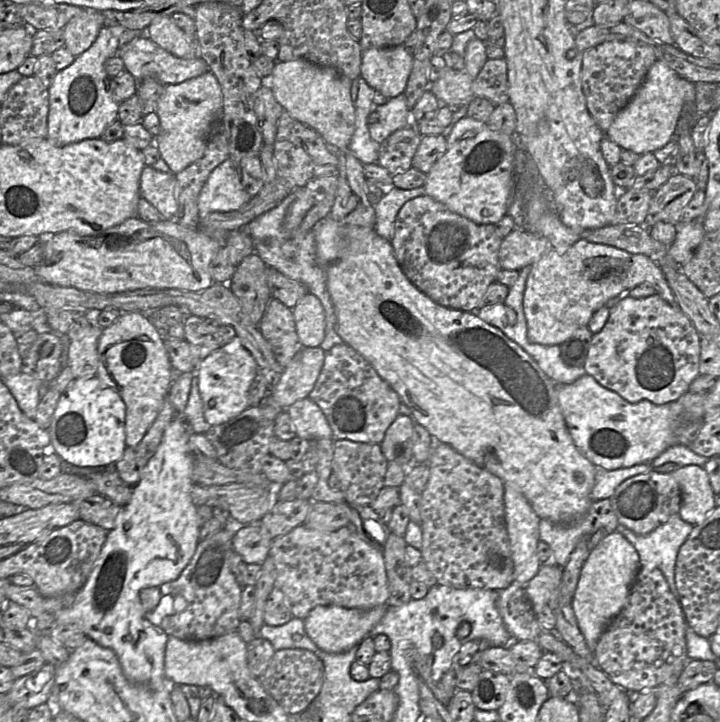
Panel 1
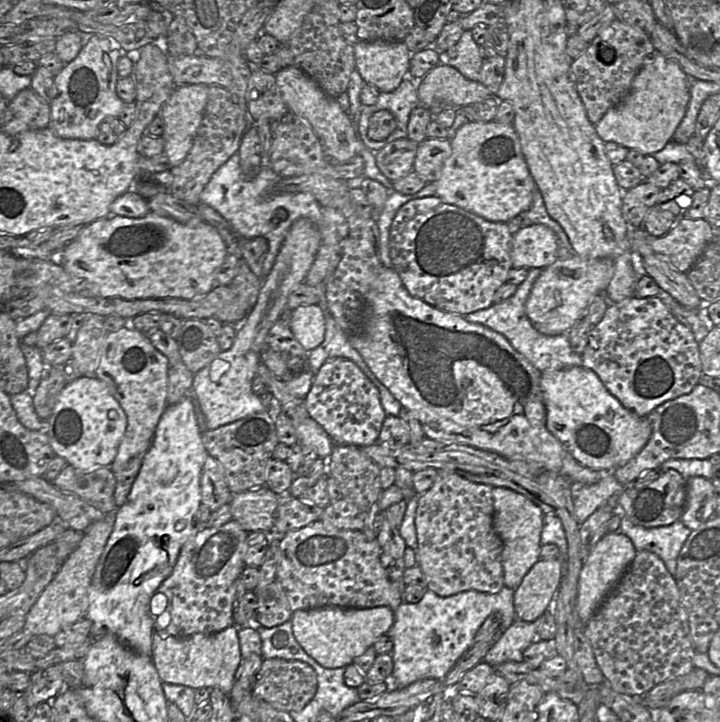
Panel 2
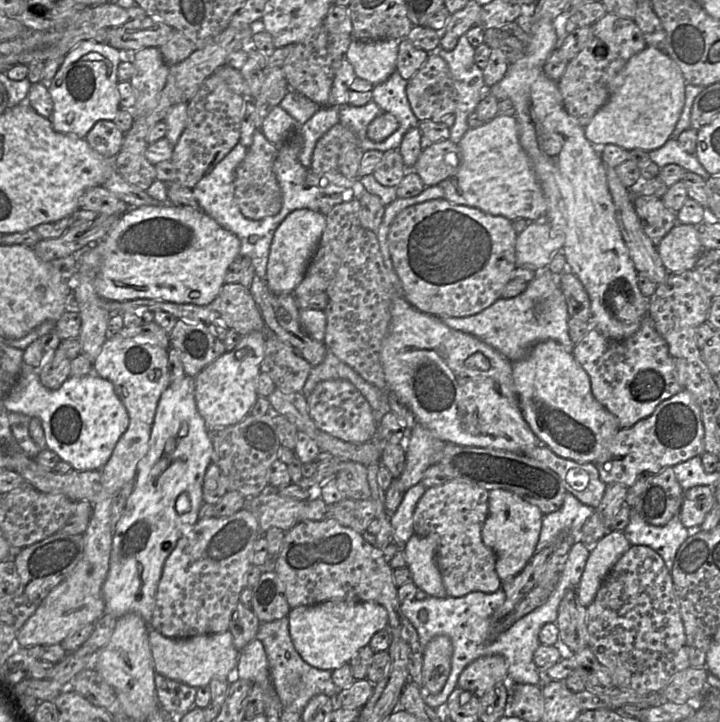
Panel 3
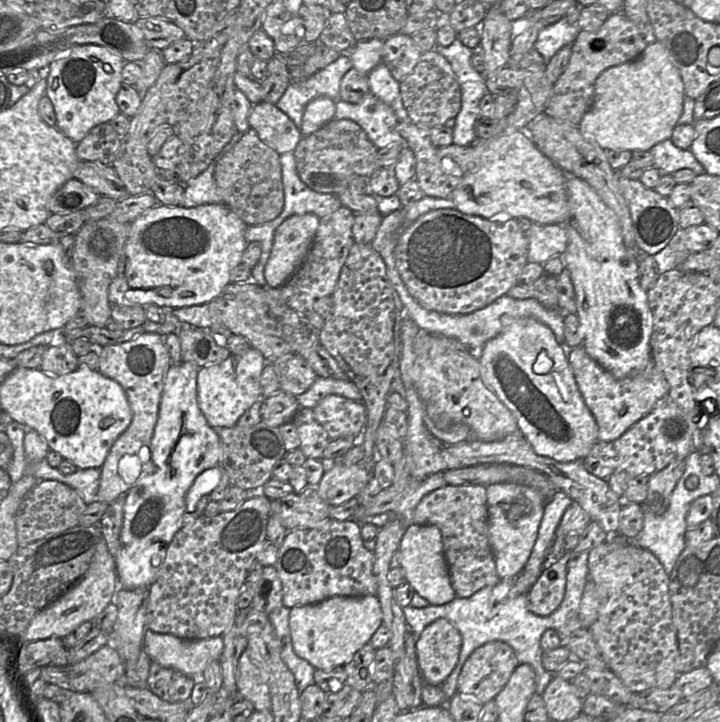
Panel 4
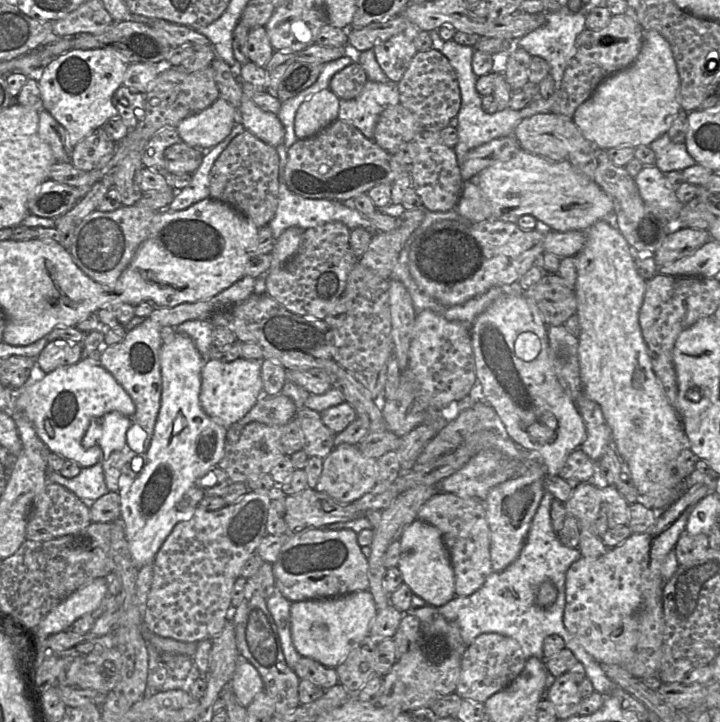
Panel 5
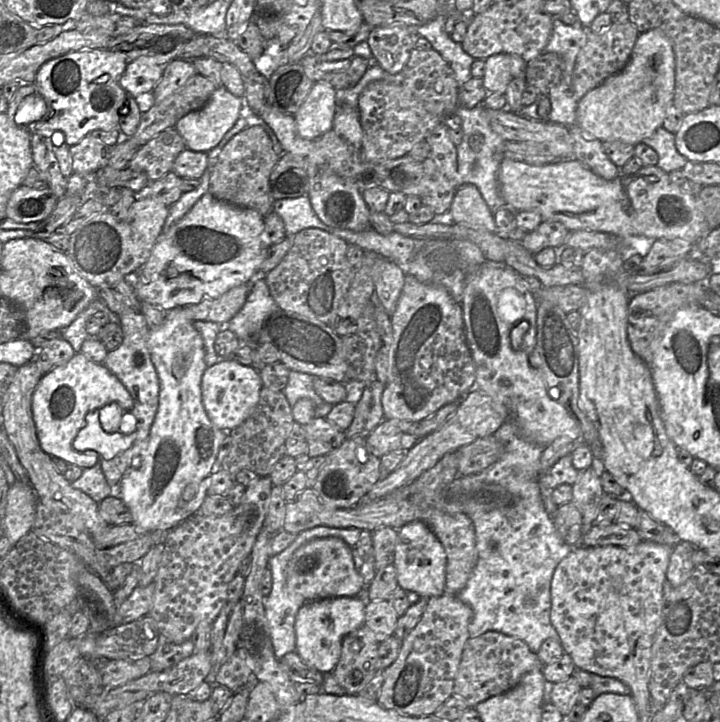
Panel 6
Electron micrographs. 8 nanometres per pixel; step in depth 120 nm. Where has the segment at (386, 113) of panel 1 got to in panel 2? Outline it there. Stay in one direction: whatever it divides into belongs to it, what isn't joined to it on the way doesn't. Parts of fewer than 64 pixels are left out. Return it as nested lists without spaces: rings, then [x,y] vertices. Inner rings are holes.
[[[405,75],[401,84],[392,92],[380,92],[378,99],[373,105],[361,105],[364,111],[387,110],[395,118],[396,128],[385,139],[388,143],[407,137],[407,126],[411,111],[418,107],[418,80]]]

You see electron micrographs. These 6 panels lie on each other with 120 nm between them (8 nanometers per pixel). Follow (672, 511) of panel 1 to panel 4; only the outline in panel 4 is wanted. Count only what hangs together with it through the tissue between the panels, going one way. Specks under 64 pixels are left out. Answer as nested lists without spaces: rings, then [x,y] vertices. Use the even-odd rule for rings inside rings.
[[[685,460],[670,463],[650,476],[646,499],[641,505],[643,511],[663,515],[670,504],[670,496],[685,470]]]

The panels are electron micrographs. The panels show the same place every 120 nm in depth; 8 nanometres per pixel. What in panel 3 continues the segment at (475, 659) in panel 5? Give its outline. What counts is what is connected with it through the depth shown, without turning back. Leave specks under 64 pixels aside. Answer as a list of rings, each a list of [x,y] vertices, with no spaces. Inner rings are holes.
[[[495,654],[471,662],[461,672],[457,685],[480,699],[489,689],[507,680],[508,662],[502,655]]]

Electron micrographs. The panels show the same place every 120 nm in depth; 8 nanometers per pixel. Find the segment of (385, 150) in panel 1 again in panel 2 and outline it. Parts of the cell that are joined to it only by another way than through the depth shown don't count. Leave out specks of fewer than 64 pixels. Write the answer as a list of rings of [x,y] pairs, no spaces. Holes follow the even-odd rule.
[[[407,137],[388,143],[374,152],[379,170],[392,182],[405,177],[414,170],[417,146]]]

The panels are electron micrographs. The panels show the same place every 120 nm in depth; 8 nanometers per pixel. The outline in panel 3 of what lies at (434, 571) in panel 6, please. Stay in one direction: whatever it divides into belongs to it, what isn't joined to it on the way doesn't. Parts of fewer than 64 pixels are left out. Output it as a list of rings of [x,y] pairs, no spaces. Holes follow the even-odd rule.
[[[435,533],[425,537],[413,534],[401,549],[413,584],[429,596],[445,598],[448,595],[436,563],[438,544],[439,536]]]

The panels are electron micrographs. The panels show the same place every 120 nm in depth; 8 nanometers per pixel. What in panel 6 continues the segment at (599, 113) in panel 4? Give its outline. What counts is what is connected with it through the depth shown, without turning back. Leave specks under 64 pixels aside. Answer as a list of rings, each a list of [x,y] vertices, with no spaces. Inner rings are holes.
[[[660,30],[640,33],[625,67],[587,92],[578,102],[576,126],[601,142],[642,143],[662,126],[675,92],[675,55],[670,39]]]

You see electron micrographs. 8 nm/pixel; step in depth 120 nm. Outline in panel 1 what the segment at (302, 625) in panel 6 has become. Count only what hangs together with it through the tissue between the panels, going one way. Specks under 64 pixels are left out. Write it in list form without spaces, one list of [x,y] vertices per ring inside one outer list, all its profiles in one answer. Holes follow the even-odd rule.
[[[382,604],[372,609],[347,609],[336,605],[320,605],[313,608],[303,619],[308,637],[324,652],[342,653],[358,644],[369,635],[388,610],[388,605]]]

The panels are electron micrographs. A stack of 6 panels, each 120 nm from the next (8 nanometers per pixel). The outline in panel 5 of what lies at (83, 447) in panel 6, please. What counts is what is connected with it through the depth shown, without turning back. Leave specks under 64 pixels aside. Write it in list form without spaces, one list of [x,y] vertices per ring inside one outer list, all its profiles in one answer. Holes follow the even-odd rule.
[[[119,412],[107,413],[91,420],[81,444],[84,448],[99,446],[105,460],[125,446],[126,432],[131,425],[130,417]]]

